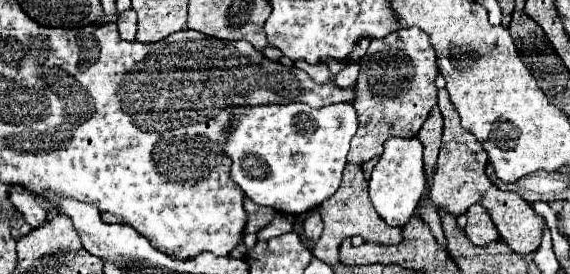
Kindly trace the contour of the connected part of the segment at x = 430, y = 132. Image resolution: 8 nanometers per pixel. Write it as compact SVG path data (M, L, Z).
M435 106L429 114L429 118L425 120L425 124L421 126L417 138L423 144L423 156L425 156L425 176L427 182L435 172L435 162L437 162L437 154L439 154L439 146L441 146L441 134L443 134L443 118L439 108Z

